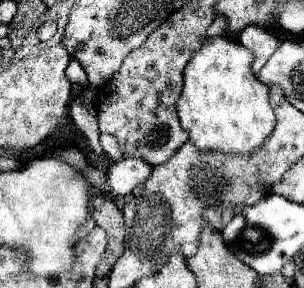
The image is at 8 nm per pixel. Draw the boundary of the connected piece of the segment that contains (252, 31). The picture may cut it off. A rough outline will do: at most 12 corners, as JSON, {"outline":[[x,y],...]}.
{"outline":[[248,26],[238,40],[254,54],[254,74],[280,44],[260,26]]}

